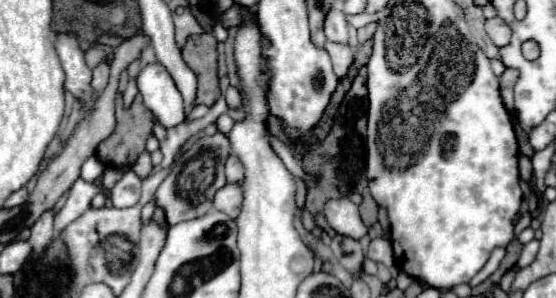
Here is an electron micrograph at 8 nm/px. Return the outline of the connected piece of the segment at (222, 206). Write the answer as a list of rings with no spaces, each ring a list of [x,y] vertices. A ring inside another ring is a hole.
[[[225,185],[223,189],[219,189],[213,197],[213,207],[217,211],[223,211],[229,217],[237,217],[241,211],[241,201],[243,201],[243,193],[239,185]]]

